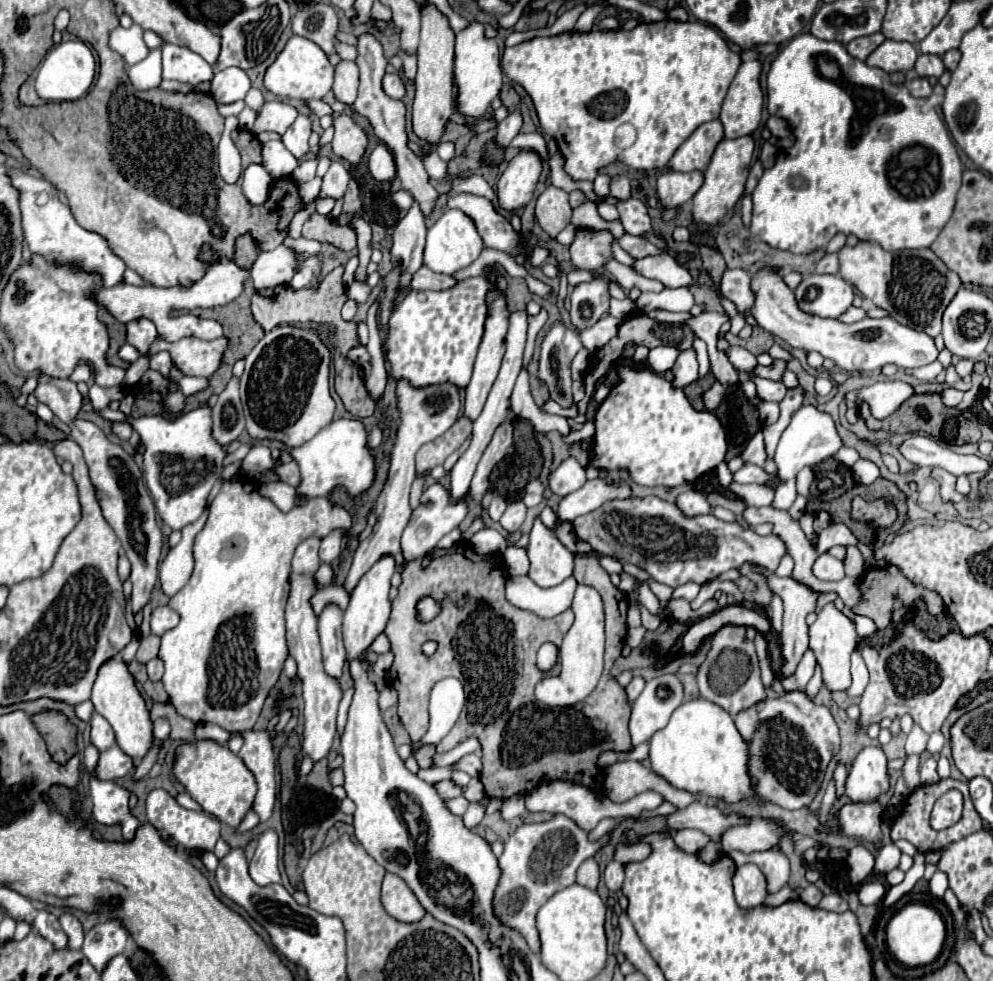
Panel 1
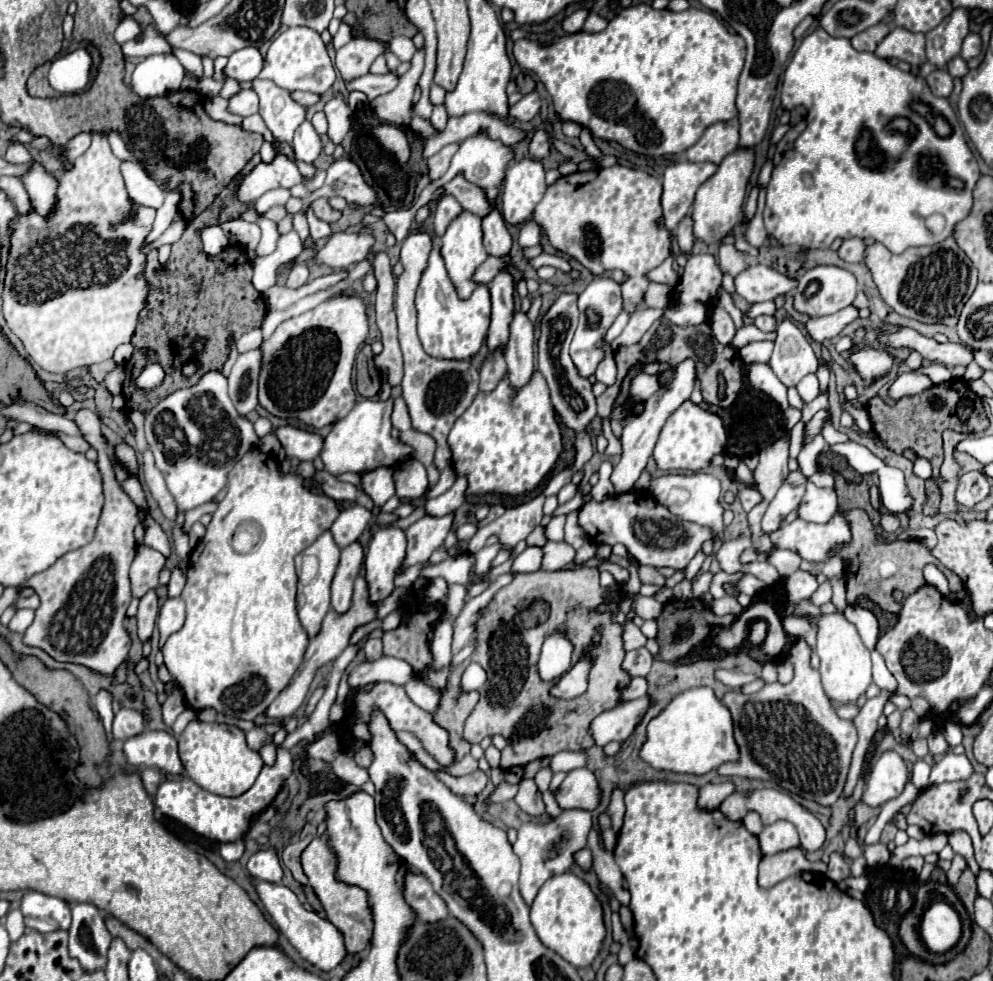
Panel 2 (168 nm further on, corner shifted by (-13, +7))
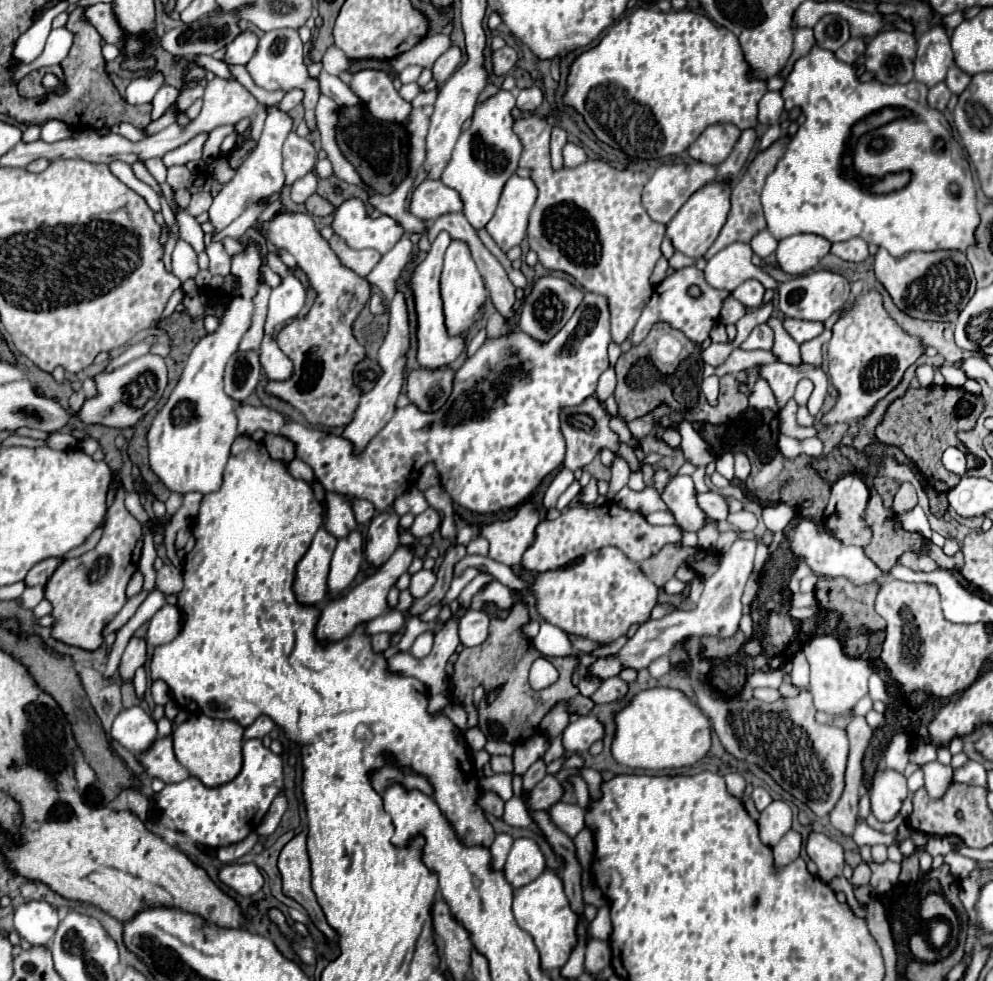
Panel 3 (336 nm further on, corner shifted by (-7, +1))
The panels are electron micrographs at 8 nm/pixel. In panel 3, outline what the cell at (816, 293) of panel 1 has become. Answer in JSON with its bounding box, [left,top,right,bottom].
[778,270,850,320]

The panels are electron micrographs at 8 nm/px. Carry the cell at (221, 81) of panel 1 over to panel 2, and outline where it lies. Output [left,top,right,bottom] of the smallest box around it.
[222,46,262,82]

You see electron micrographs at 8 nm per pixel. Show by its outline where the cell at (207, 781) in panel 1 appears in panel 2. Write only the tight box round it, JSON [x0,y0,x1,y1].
[178,720,262,796]

